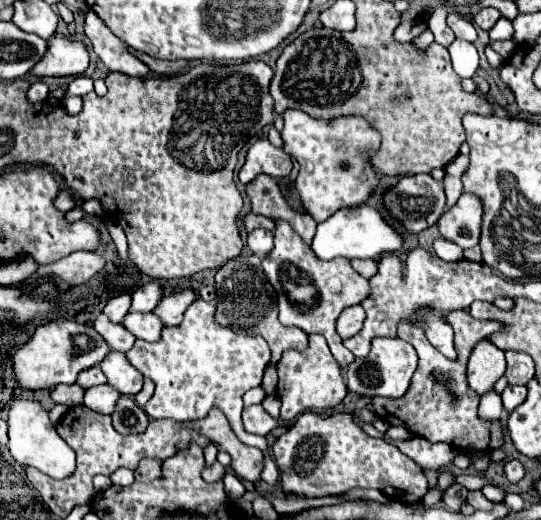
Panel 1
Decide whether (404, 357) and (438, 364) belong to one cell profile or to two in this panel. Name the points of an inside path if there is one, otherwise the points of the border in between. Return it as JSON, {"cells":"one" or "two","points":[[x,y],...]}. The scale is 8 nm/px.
{"cells":"two","points":[[373,398],[389,397],[399,399],[403,397],[408,392],[412,377],[418,368],[419,357],[416,349],[414,349],[411,343],[397,336]]}

